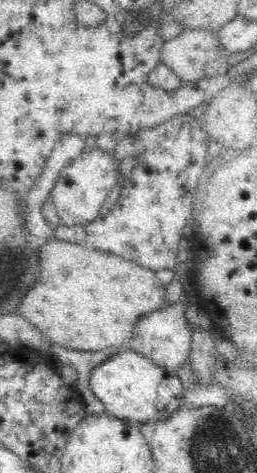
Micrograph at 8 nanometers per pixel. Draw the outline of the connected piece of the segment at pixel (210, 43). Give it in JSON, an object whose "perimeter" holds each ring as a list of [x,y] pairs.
{"perimeter":[[[182,29],[172,40],[165,41],[161,49],[161,63],[173,70],[183,83],[197,82],[203,77],[213,77],[224,70],[225,64],[235,58],[221,45],[219,32],[206,29]]]}

